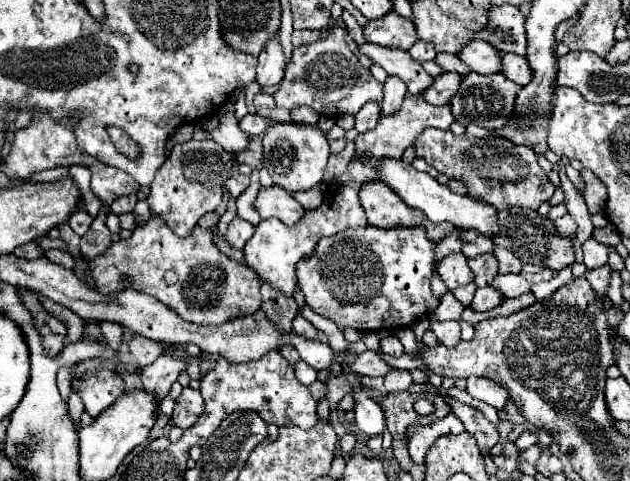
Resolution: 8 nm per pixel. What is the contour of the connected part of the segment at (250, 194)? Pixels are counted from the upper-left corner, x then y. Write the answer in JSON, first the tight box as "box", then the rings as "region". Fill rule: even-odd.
{"box":[236,171,262,226],"region":[[[252,171],[252,183],[250,183],[248,189],[236,199],[238,215],[240,215],[240,218],[248,221],[254,226],[258,225],[262,220],[260,215],[256,213],[256,209],[254,209],[254,199],[256,199],[258,189],[260,189],[260,183],[258,183],[258,171]]]}

